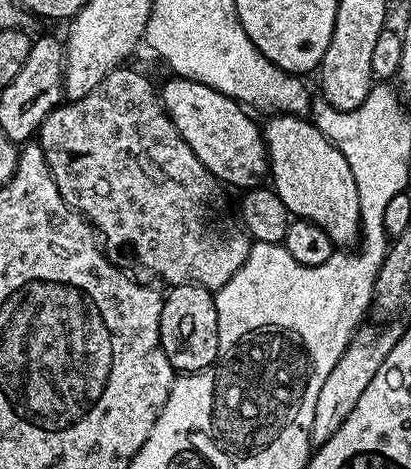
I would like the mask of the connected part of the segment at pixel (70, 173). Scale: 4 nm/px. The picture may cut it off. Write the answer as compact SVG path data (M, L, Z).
M122 65L117 70L107 73L107 77L103 77L101 84L96 89L91 89L91 93L87 93L87 97L75 99L56 107L41 123L39 142L47 157L47 165L55 177L55 185L59 185L59 193L63 197L63 201L67 201L67 205L74 207L83 218L89 220L90 224L104 238L106 235L109 239L118 239L125 247L133 247L138 261L147 270L154 271L170 288L194 283L196 286L203 286L216 293L220 287L227 285L227 281L231 281L231 277L235 277L235 273L239 273L243 261L247 261L251 246L249 232L236 218L233 218L234 220L221 219L221 210L225 207L225 195L221 192L223 190L221 180L206 169L203 161L199 161L199 157L195 157L191 145L187 145L187 141L183 141L179 129L175 129L171 117L165 112L155 83L153 87L152 81L147 76L132 71L129 65Z

